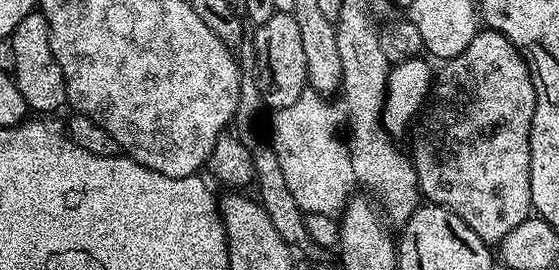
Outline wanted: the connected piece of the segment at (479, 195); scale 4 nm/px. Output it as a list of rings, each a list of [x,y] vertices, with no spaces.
[[[491,30],[477,31],[470,46],[466,46],[466,50],[462,50],[462,54],[447,61],[441,68],[444,69],[441,72],[439,69],[435,73],[430,99],[415,125],[415,128],[417,127],[416,137],[412,140],[412,152],[410,151],[410,159],[418,174],[420,194],[427,203],[437,204],[440,208],[458,214],[458,218],[462,218],[462,222],[466,222],[466,226],[470,226],[470,230],[474,230],[474,234],[478,234],[478,238],[485,240],[489,246],[496,246],[499,245],[502,238],[506,238],[506,234],[510,234],[510,230],[514,230],[514,226],[519,226],[534,212],[530,198],[530,130],[536,109],[536,87],[532,81],[532,72],[528,69],[528,62],[524,59],[524,55],[501,32]]]

